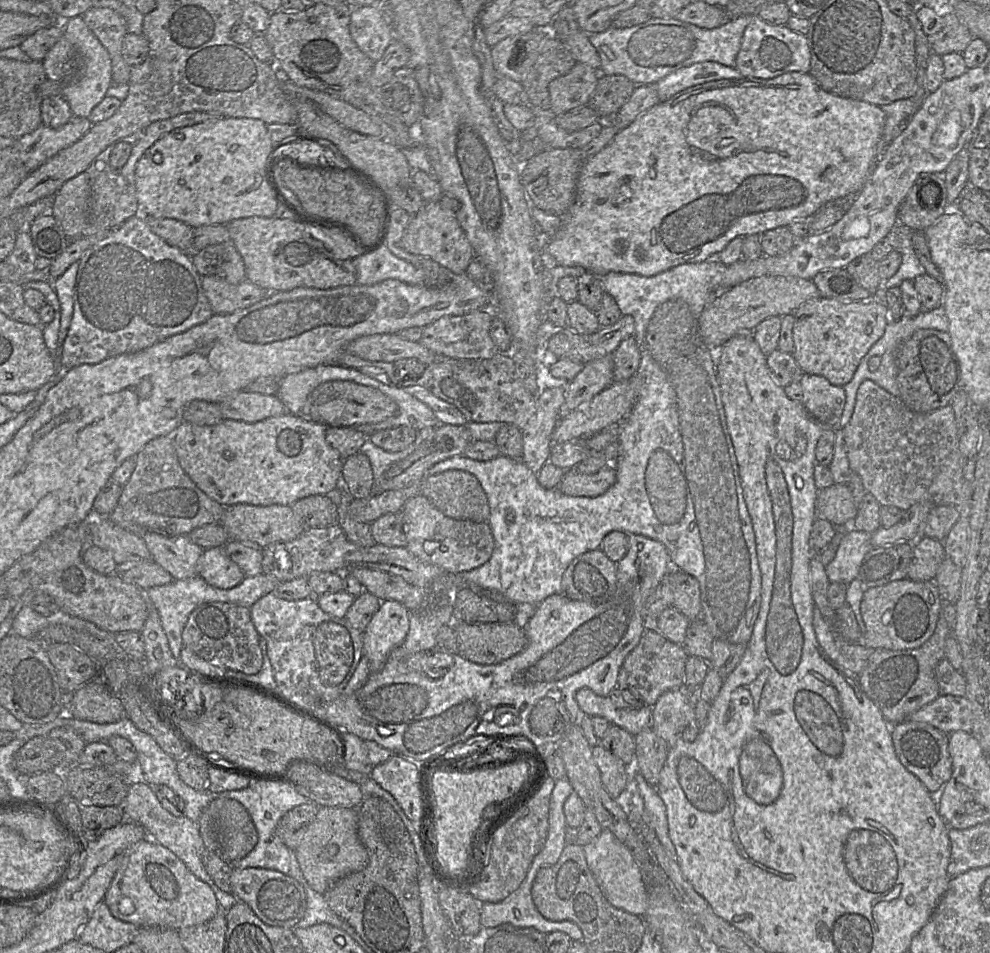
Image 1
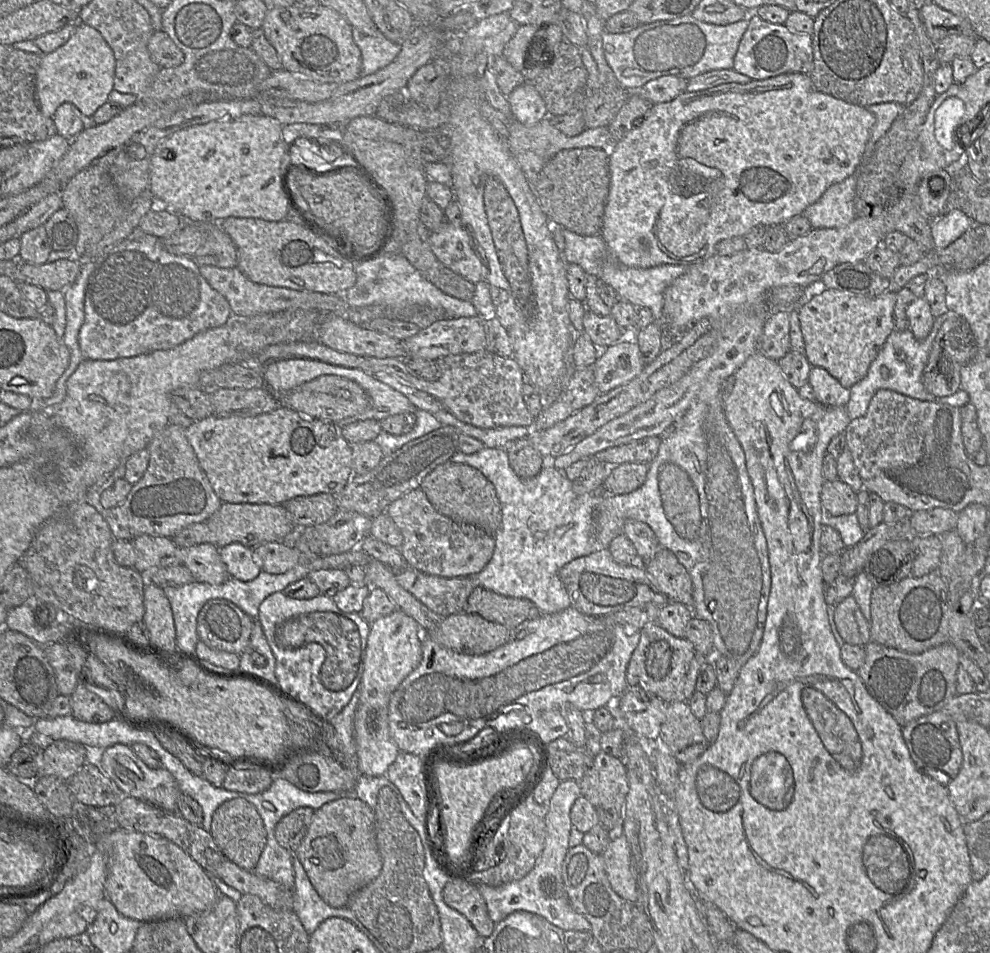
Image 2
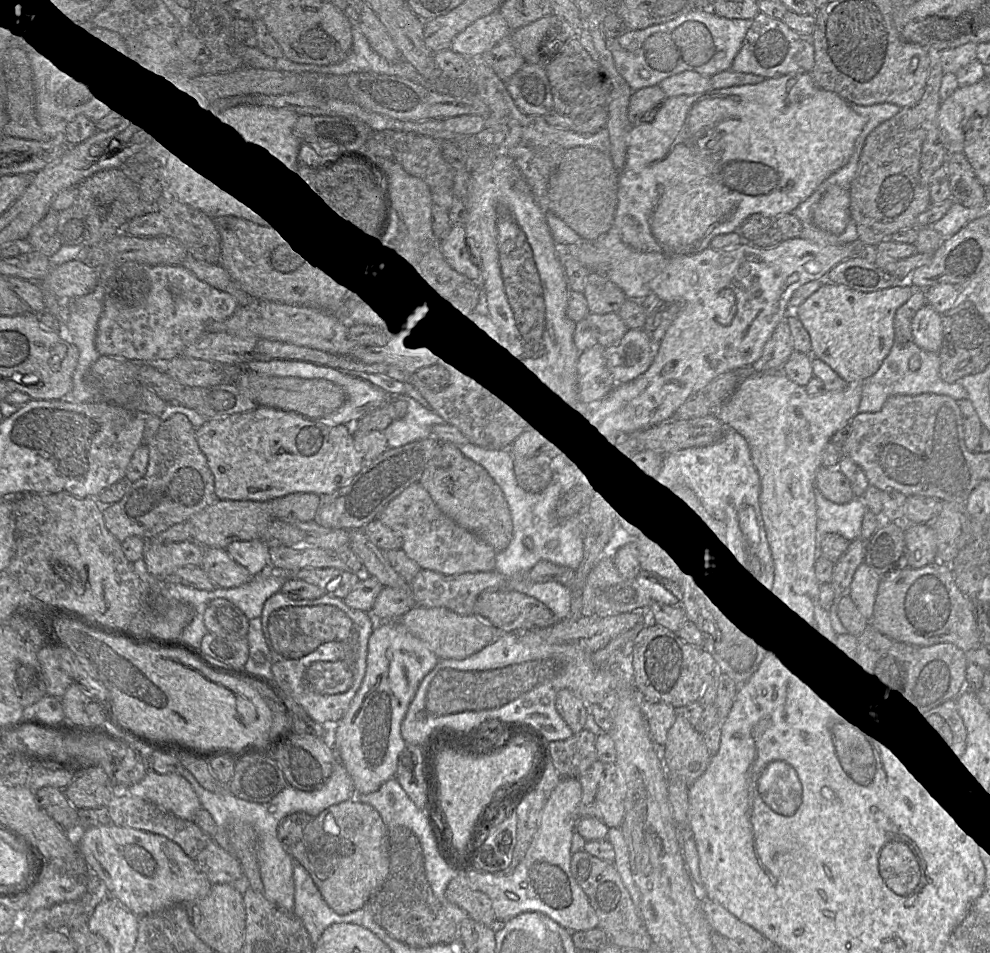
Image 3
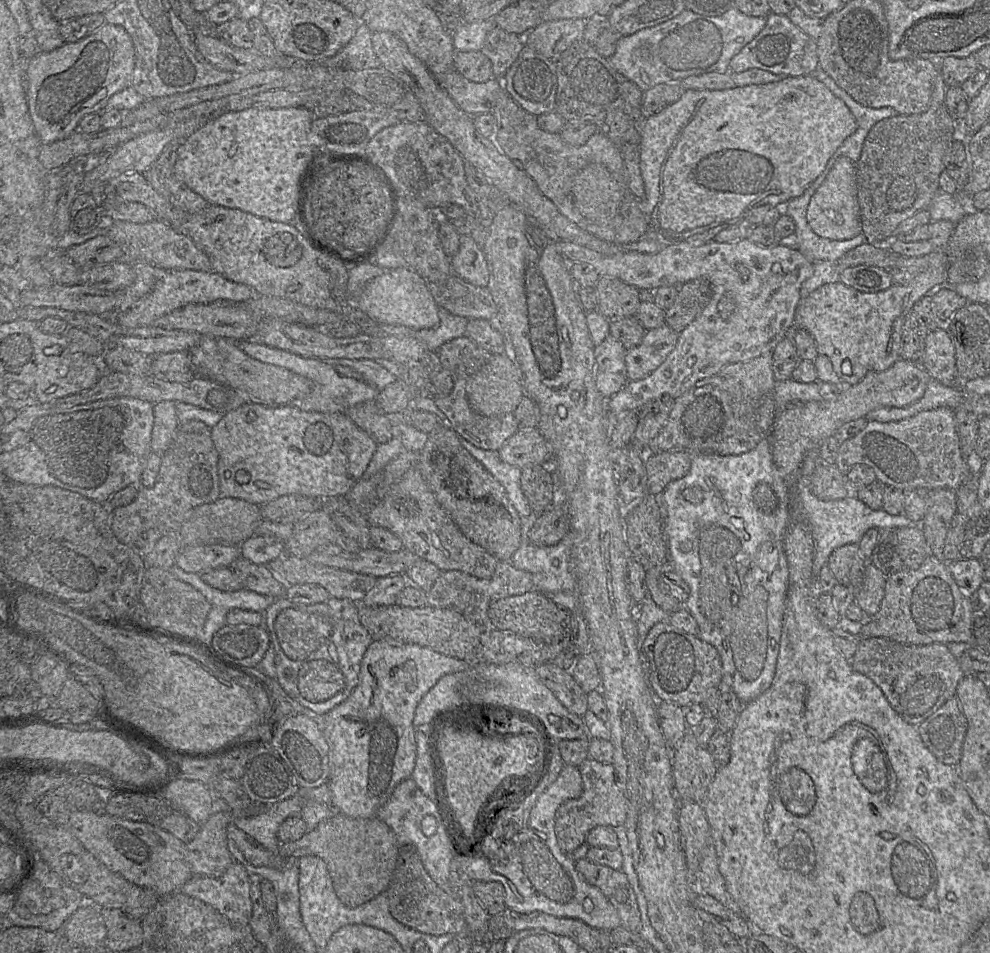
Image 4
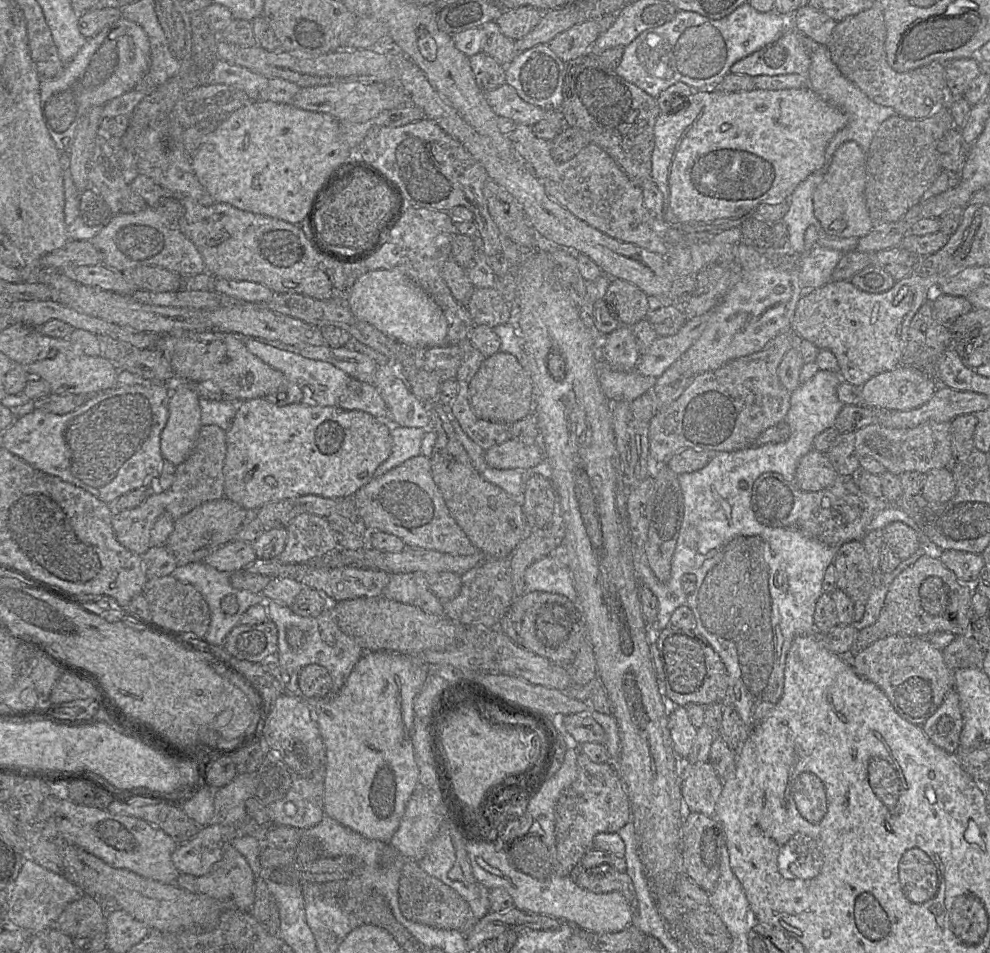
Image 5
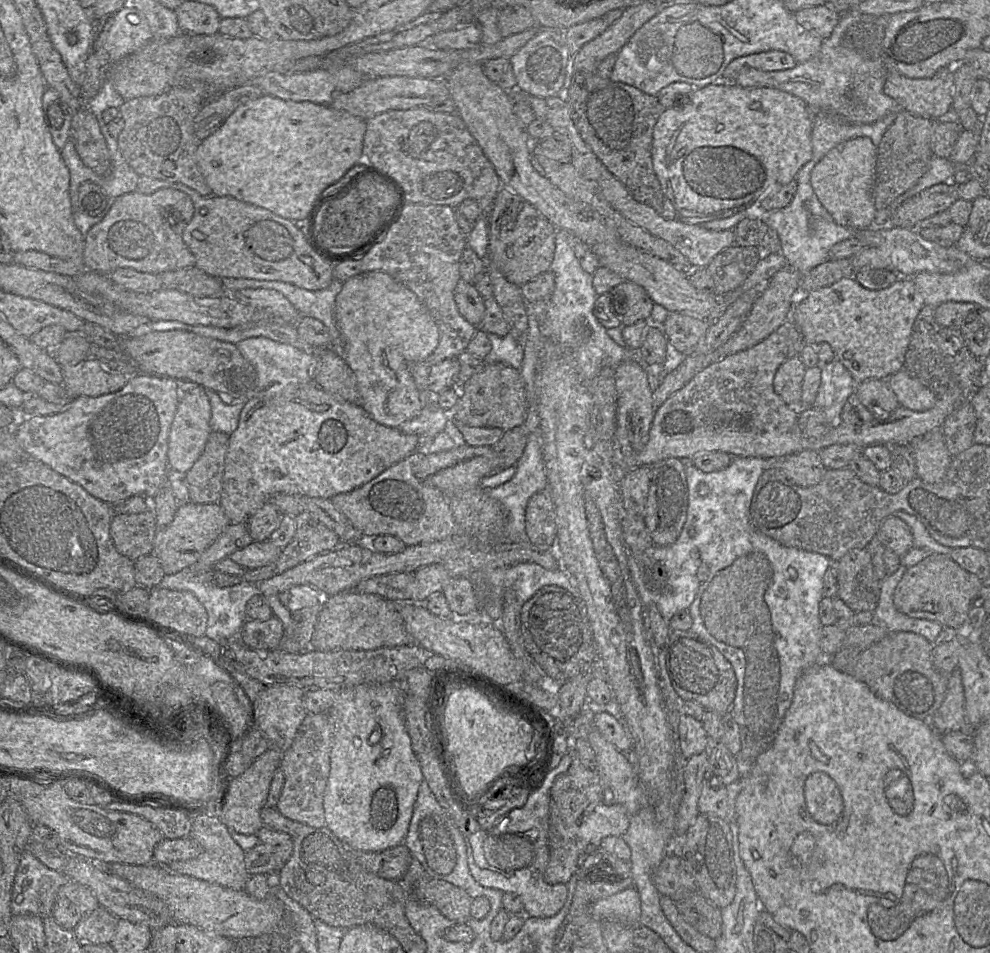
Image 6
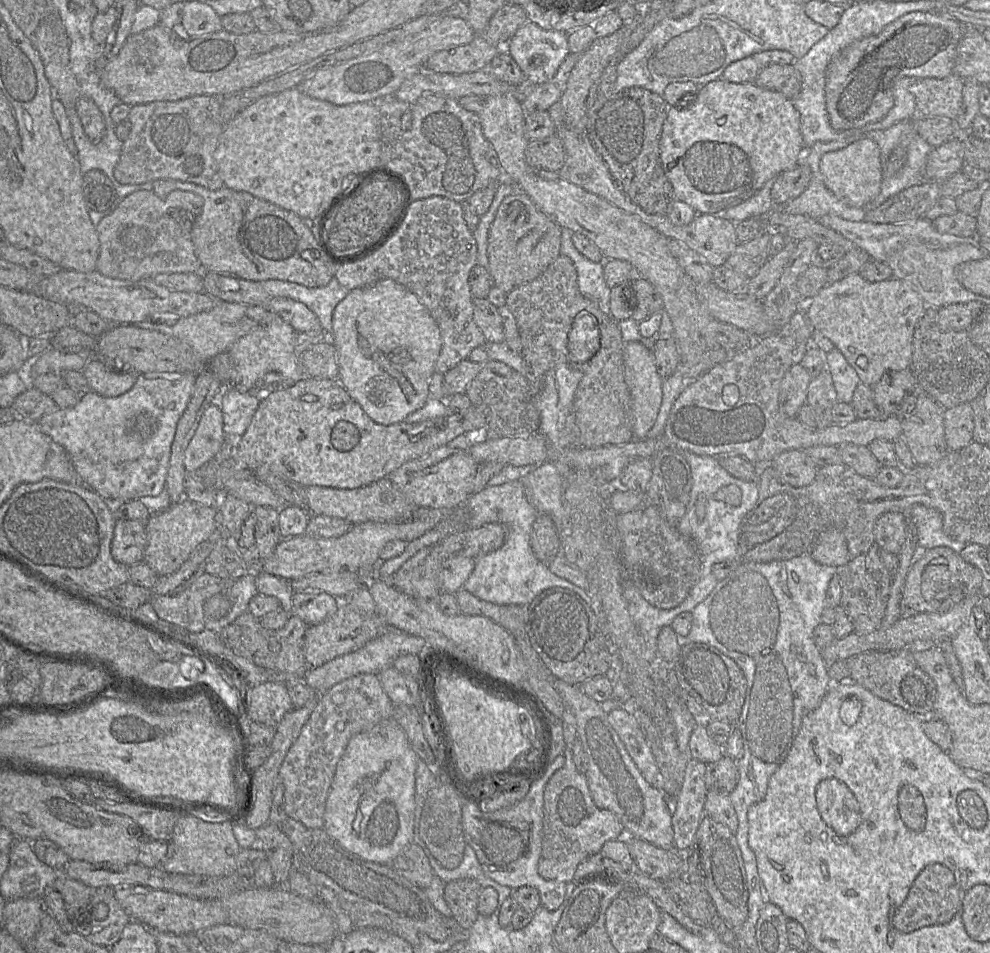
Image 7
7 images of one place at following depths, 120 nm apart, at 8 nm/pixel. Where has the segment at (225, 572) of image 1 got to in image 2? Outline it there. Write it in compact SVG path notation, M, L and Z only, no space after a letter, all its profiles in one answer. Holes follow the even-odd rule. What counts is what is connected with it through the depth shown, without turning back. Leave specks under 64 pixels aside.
M232 543L219 548L219 553L232 578L248 582L255 579L262 571L254 560L253 548Z

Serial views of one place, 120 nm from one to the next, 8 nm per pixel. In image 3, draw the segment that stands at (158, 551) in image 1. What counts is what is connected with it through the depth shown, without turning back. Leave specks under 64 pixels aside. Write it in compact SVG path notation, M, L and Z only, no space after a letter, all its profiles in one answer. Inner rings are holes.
M206 548L200 567L221 588L238 587L252 578L249 571L235 562L225 549Z

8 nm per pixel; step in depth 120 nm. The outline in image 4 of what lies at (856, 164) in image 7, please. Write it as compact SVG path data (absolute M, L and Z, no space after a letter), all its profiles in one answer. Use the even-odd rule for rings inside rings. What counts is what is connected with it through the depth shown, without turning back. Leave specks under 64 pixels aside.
M840 156L835 160L824 182L811 197L806 219L812 230L819 236L831 240L846 240L862 233L856 175L856 163L846 156Z

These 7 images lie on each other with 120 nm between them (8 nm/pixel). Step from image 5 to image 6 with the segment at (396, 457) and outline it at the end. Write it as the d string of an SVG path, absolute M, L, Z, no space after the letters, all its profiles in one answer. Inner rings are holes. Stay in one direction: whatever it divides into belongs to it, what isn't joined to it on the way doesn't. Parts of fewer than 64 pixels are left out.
M434 403L425 406L419 416L403 423L398 429L404 434L417 435L419 451L426 451L433 438L444 430L451 419L449 413Z

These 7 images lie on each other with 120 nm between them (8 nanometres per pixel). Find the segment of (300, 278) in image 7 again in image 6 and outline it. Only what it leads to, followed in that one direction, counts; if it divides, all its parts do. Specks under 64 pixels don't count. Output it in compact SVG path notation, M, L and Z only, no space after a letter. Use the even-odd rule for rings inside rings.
M140 176L139 193L150 195L161 189L175 189L192 199L194 215L183 228L183 241L196 259L195 267L216 278L246 278L281 281L309 291L327 288L334 279L334 264L295 223L273 212L231 196L201 196L178 182Z

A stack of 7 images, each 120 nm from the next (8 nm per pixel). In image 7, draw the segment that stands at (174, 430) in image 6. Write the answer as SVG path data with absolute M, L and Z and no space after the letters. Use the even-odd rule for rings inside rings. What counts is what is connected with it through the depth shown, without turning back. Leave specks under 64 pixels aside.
M212 403L203 413L185 450L184 467L187 473L194 474L210 461L218 453L225 440L222 412L218 404Z

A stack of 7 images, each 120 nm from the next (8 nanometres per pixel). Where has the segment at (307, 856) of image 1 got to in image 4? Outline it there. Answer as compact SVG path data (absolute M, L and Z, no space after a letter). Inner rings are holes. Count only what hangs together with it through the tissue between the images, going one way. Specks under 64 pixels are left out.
M334 812L300 839L280 843L278 854L285 859L317 856L324 860L337 897L345 906L355 908L386 891L396 867L398 842L377 817L356 819Z

